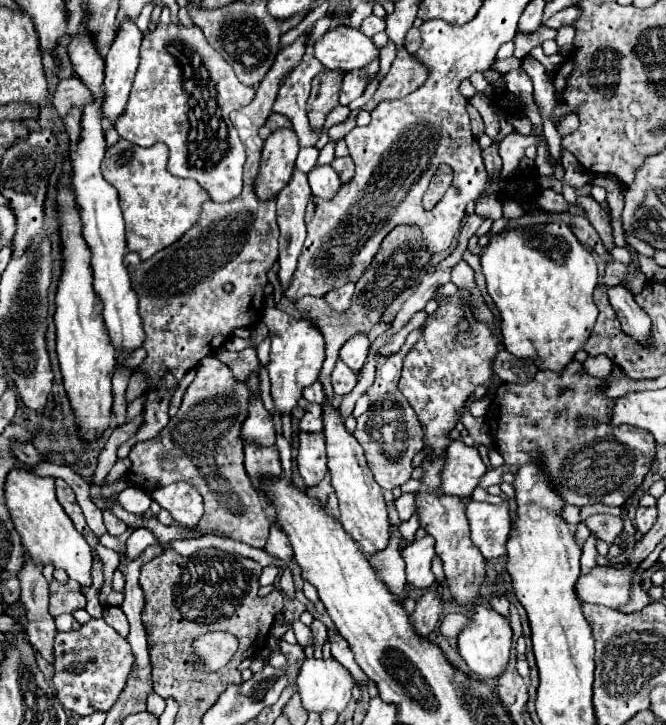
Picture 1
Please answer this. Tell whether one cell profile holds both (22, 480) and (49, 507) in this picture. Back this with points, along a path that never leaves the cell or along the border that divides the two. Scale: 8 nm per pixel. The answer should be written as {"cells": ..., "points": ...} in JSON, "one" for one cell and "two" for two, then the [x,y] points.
{"cells":"one","points":[[32,498]]}

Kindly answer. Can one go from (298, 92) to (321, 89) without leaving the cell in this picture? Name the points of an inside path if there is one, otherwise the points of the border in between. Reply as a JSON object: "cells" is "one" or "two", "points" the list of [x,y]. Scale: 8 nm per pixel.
{"cells":"two","points":[[323,127],[321,127],[320,129],[312,129],[310,127],[306,105],[311,91],[311,82],[314,80],[314,77],[325,68]]}

